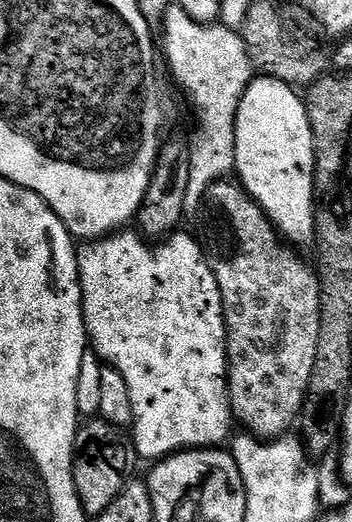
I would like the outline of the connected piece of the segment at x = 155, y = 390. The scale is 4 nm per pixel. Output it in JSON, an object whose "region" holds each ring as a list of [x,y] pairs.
{"region":[[[121,229],[77,247],[88,342],[101,363],[116,368],[127,383],[133,410],[131,442],[138,456],[156,461],[174,451],[220,448],[224,444],[221,442],[230,438],[229,430],[235,427],[235,412],[229,402],[225,310],[215,273],[211,273],[211,265],[205,260],[205,248],[198,240],[196,243],[191,236],[180,233],[148,247],[149,243],[136,230],[129,230],[133,229]]]}

